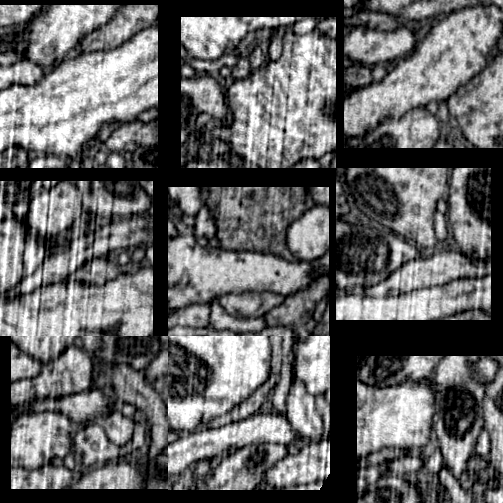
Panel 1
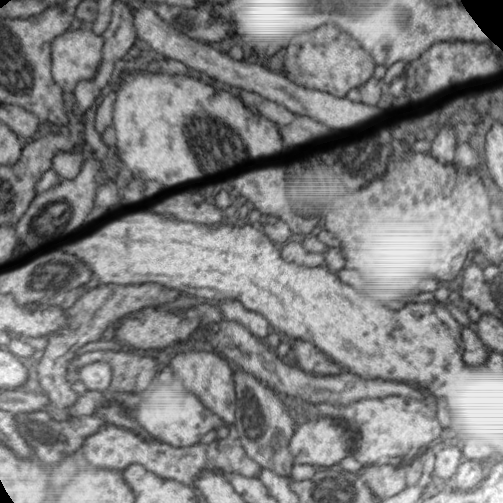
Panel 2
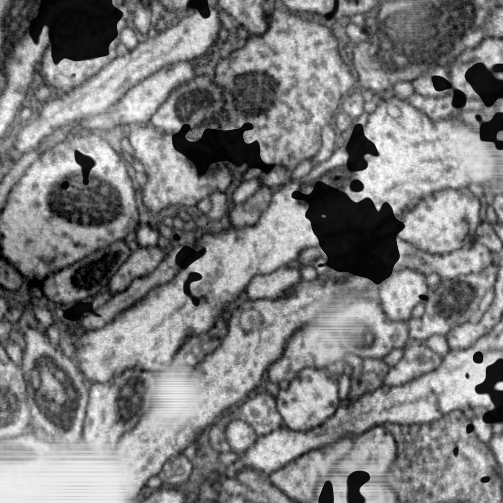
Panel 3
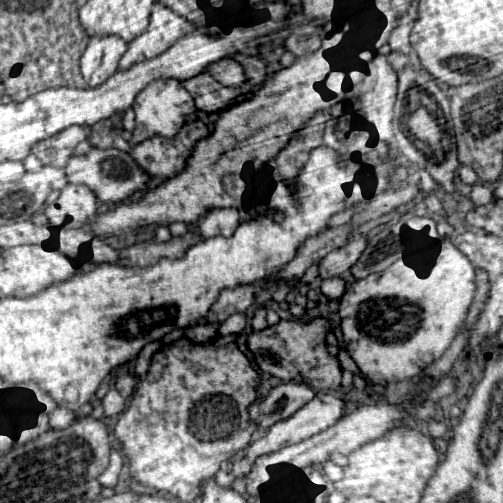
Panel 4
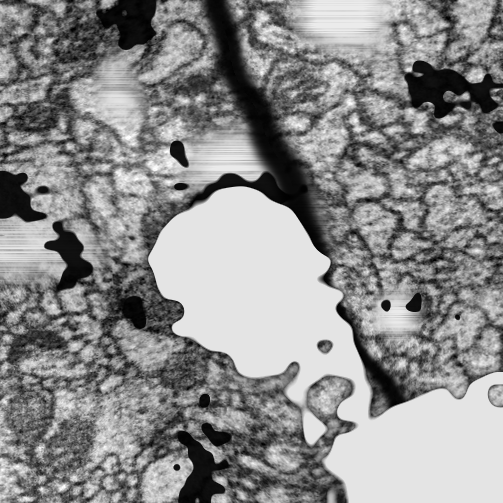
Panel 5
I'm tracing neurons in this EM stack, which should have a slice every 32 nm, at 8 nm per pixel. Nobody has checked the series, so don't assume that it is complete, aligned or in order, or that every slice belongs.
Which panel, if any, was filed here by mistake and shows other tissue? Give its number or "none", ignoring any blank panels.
5

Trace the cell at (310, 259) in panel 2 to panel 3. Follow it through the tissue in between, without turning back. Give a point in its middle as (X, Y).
(246, 214)

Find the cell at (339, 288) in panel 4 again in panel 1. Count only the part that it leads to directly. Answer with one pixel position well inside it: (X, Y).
(116, 163)

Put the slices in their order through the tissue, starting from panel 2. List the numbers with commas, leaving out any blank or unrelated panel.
2, 1, 3, 4

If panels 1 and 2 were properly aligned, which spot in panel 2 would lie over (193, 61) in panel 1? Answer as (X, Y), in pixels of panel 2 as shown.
(460, 320)

